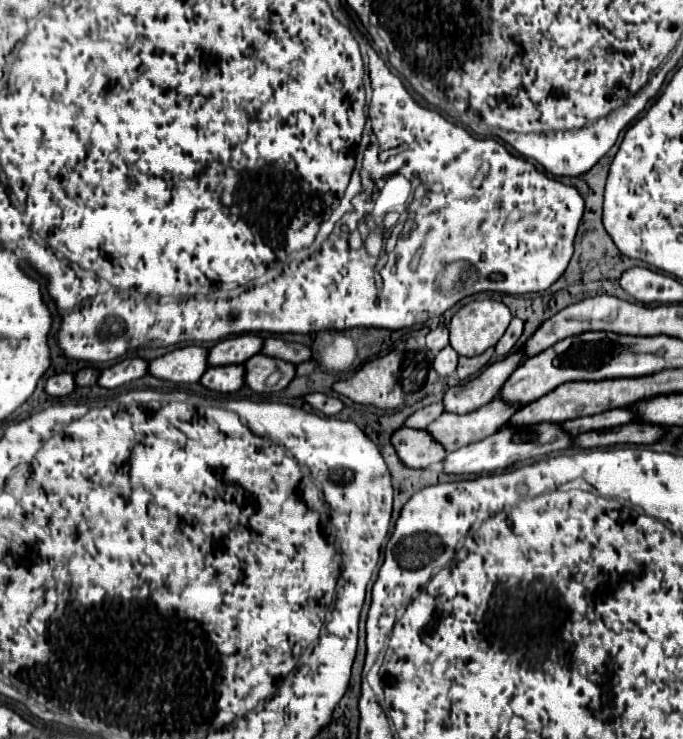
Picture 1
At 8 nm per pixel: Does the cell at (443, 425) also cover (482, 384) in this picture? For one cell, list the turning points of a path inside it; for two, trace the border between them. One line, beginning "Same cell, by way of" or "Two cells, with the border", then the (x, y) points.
Two cells, with the border (444, 411), (452, 414), (469, 414), (497, 397)

